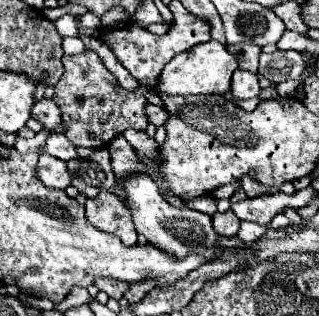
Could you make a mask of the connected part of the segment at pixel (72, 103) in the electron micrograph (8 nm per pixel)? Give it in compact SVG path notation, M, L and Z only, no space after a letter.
M84 51L80 55L64 55L62 57L62 65L64 65L64 75L58 81L58 85L54 87L54 103L60 107L62 111L62 125L64 125L64 135L70 139L70 143L74 143L76 147L104 147L108 145L114 137L122 135L126 129L136 129L136 131L146 131L148 127L148 119L144 113L146 107L146 99L144 93L148 91L146 85L140 85L138 91L126 91L118 85L116 77L102 65L100 57L94 51Z

